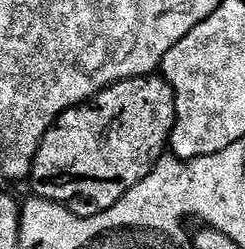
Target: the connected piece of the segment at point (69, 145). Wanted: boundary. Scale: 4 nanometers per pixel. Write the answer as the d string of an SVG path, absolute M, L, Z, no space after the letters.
M161 74L113 83L86 103L68 109L44 133L28 186L37 198L58 203L85 219L112 209L167 154L175 121L174 90Z

